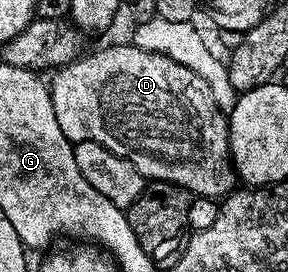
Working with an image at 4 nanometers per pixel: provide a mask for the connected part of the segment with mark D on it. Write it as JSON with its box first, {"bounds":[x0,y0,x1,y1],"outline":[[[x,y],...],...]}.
{"bounds":[50,44,234,199],"outline":[[[125,44],[125,46],[108,46],[105,50],[94,51],[93,54],[91,52],[85,53],[70,65],[59,67],[51,75],[51,78],[50,89],[54,115],[57,116],[58,125],[62,128],[62,132],[73,144],[78,142],[100,142],[110,152],[114,152],[118,156],[122,156],[130,164],[134,164],[136,171],[143,174],[145,179],[157,182],[173,182],[175,186],[181,186],[184,190],[191,190],[193,195],[202,198],[219,199],[233,189],[234,167],[228,153],[228,118],[225,111],[217,106],[213,91],[210,89],[210,83],[199,72],[186,68],[161,54],[155,54],[149,50]]]}

